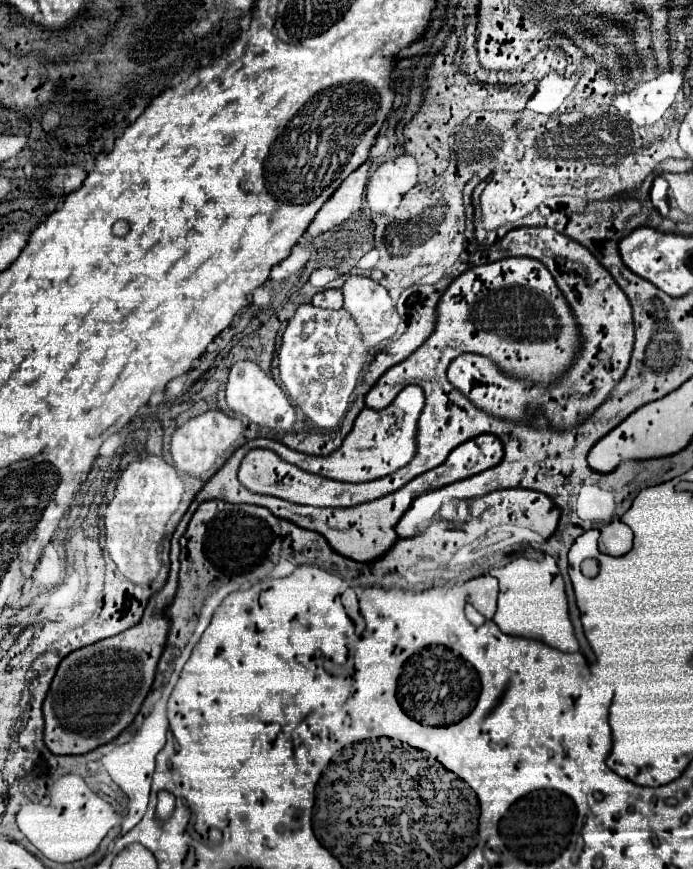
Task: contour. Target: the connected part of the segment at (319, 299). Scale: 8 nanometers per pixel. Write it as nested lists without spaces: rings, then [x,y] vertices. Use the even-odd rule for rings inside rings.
[[[341,289],[321,291],[313,297],[313,305],[323,307],[323,309],[341,309],[343,307],[343,293],[341,293]]]

